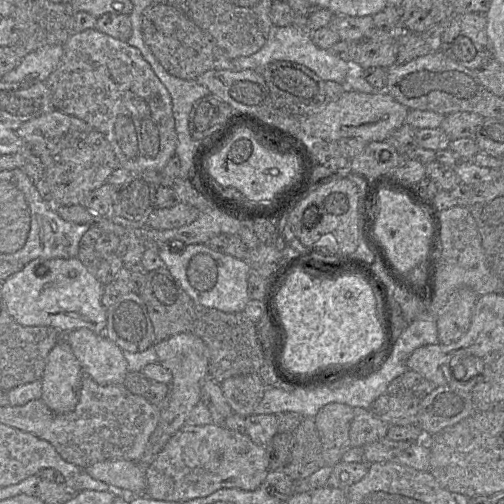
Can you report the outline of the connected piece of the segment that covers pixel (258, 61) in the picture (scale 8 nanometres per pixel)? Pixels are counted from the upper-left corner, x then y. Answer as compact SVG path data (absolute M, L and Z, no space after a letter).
M273 25L266 44L261 50L251 56L232 60L235 61L236 69L243 70L260 70L277 61L290 61L307 67L324 82L345 83L345 78L352 70L352 65L338 58L330 51L317 47L311 40L312 32L299 29L293 25L285 27Z

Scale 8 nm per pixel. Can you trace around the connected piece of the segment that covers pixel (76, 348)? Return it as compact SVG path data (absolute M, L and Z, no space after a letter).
M79 328L63 333L75 357L79 361L83 373L101 385L123 384L128 372L127 361L122 350L104 334L95 334L87 328Z

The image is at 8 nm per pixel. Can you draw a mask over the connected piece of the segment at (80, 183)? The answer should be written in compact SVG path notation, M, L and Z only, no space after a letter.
M56 109L23 122L17 134L44 166L44 180L52 193L53 206L82 205L87 195L104 185L119 167L112 146L99 131Z

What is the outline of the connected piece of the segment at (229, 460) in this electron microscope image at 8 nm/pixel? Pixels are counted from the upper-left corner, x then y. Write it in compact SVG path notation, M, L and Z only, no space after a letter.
M188 422L169 439L151 464L145 467L145 495L156 500L182 503L208 496L221 488L255 490L261 486L268 471L266 447L254 443L245 432L234 431L213 422L202 426Z

